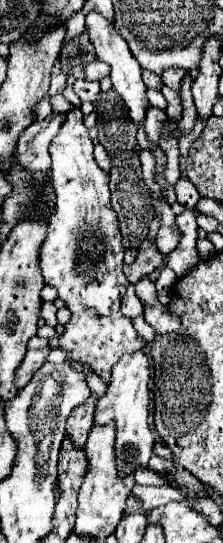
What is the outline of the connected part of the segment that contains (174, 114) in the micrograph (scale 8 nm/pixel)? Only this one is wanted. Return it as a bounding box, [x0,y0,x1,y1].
[161,87,183,121]

